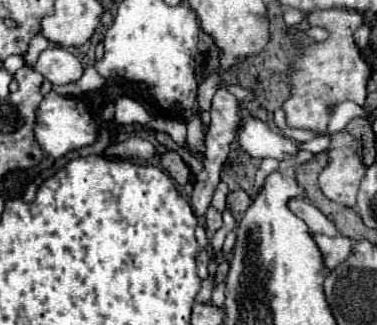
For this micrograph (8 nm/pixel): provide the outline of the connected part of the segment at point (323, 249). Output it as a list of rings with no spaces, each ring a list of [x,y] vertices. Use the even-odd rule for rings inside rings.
[[[313,234],[313,240],[319,246],[319,252],[323,256],[327,270],[333,270],[337,264],[341,264],[353,250],[351,240],[345,238],[345,236],[329,238],[329,236],[323,236],[323,234]]]

